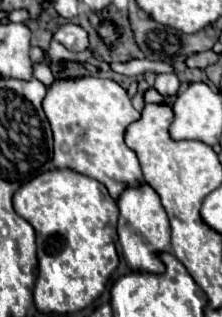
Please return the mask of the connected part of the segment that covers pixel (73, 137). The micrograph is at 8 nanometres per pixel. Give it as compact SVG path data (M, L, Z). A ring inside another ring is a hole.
M75 78L75 80L57 80L47 88L47 96L43 102L43 110L47 114L47 120L51 124L53 130L53 138L55 138L55 148L53 148L53 164L55 168L69 168L75 170L79 174L85 174L89 178L99 180L101 184L105 184L105 188L109 190L109 194L117 200L119 194L129 188L129 186L139 186L143 184L143 176L141 176L141 166L139 160L135 156L133 150L127 148L123 136L129 124L137 122L141 118L141 114L131 106L131 100L127 96L127 92L113 80L101 80L101 78ZM81 132L87 132L87 138L81 138Z

